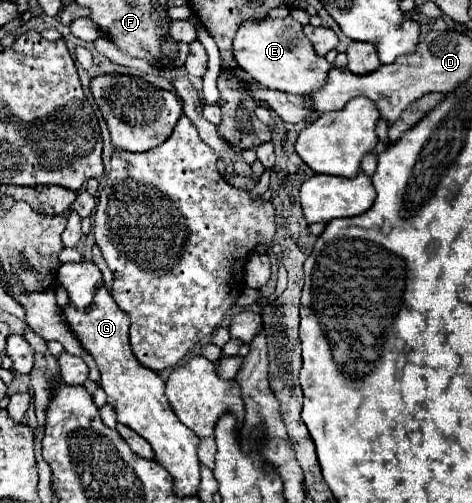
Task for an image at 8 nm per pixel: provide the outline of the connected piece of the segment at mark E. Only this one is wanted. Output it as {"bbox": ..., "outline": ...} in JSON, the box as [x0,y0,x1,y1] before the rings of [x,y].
{"bbox":[234,17,330,95],"outline":[[[292,17],[246,21],[236,33],[234,57],[240,69],[244,69],[260,85],[292,95],[316,93],[316,89],[324,87],[324,79],[330,71],[330,63],[312,49],[312,43],[302,33],[302,25]]]}

